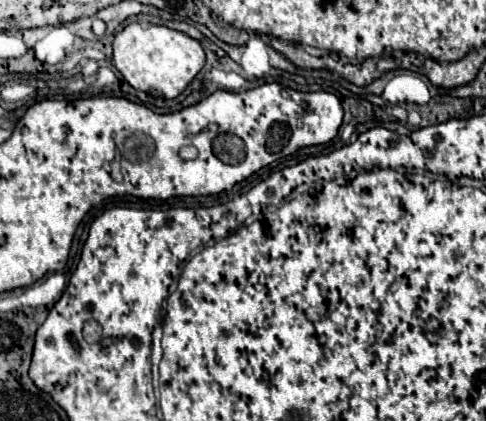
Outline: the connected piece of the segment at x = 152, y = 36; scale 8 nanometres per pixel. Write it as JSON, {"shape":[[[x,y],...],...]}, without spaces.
{"shape":[[[128,24],[114,38],[114,66],[124,80],[154,98],[176,98],[202,70],[204,50],[198,40],[166,26]]]}

